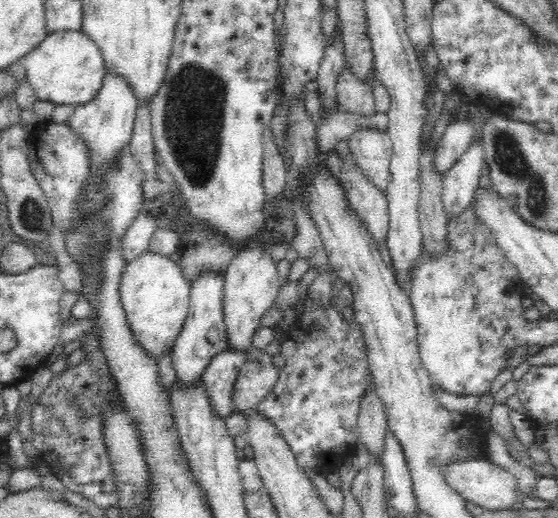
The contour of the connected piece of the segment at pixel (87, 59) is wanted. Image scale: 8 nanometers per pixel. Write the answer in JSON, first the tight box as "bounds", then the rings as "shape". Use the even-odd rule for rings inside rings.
{"bounds":[23,31,107,104],"shape":[[[57,31],[49,33],[23,58],[26,79],[36,98],[61,104],[85,104],[97,96],[107,73],[105,59],[91,37],[81,31]]]}

